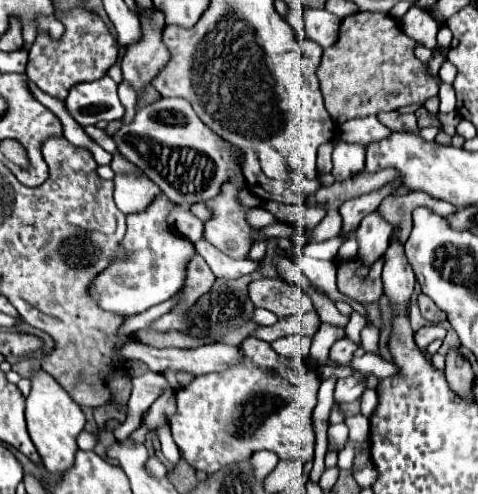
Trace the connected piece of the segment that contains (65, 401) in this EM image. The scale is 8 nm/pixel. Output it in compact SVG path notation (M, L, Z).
M40 371L32 375L32 391L26 399L26 423L32 443L36 445L44 467L50 473L64 473L68 467L72 467L78 445L76 437L84 429L84 413L76 401L64 391L64 387L48 373Z

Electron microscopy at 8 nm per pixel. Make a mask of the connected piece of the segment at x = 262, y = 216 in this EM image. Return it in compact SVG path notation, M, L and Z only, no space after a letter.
M254 207L248 213L248 217L250 217L250 225L256 227L256 229L262 229L262 227L268 227L268 225L278 223L278 219L270 211L266 211L264 207Z

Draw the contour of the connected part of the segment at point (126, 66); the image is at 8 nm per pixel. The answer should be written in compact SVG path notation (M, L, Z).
M144 11L140 15L140 29L140 39L124 49L120 61L122 75L132 83L136 93L140 93L144 85L150 85L152 75L156 75L168 61L168 49L160 39L164 31L164 15L160 15L160 11Z

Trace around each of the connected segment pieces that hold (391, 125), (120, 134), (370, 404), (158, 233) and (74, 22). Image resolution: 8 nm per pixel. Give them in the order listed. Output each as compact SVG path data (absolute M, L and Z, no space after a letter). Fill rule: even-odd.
M388 111L388 113L380 113L378 119L382 125L388 125L388 129L392 129L392 131L414 131L414 133L418 133L414 113L400 115L396 111Z
M160 97L136 109L132 123L124 123L112 137L118 151L138 165L174 203L192 205L218 195L220 185L230 179L230 171L240 171L236 151L214 135L194 113L192 105L180 97Z
M364 389L364 395L360 397L360 407L362 407L362 415L370 417L374 407L376 407L378 399L376 399L376 391L374 389Z
M160 191L144 211L126 215L128 229L120 243L124 257L112 259L112 263L100 271L96 279L92 279L92 287L88 287L88 293L92 299L96 299L100 309L124 317L136 315L170 299L176 291L182 289L188 263L192 255L196 255L196 249L188 239L176 235L168 225L166 219L174 207L176 205Z
M76 9L72 13L60 15L60 19L64 19L66 25L64 37L60 41L50 41L48 35L36 37L36 41L28 49L26 63L28 79L56 99L64 99L68 95L68 89L80 81L100 79L108 71L108 67L116 63L118 57L118 45L100 17L84 9Z

